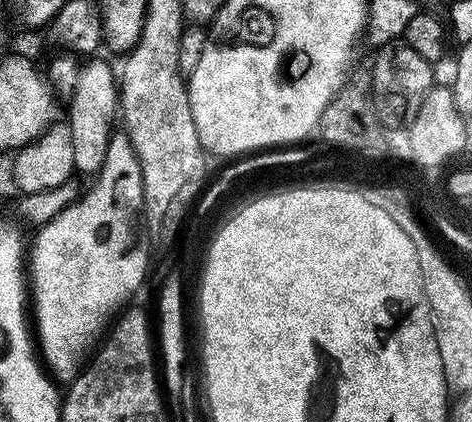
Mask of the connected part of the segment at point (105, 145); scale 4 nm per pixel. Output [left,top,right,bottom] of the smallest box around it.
[69,59,121,175]

